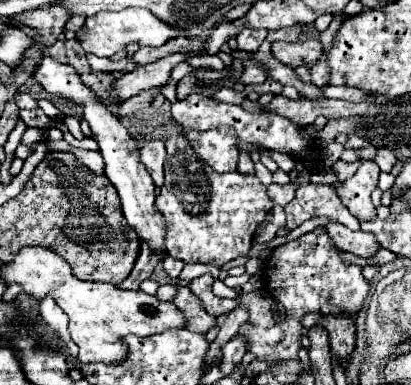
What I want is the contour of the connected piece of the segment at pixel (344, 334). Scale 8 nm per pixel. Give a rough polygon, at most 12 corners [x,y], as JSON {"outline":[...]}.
{"outline":[[321,316],[333,358],[347,366],[355,350],[355,316]]}

